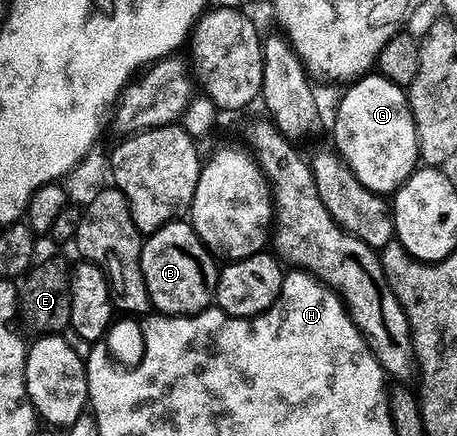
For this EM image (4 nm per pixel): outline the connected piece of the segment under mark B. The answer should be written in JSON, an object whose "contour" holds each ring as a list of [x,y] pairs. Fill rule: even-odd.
{"contour":[[[176,220],[157,228],[152,234],[146,235],[141,248],[141,276],[145,276],[145,288],[151,297],[152,307],[158,313],[172,316],[199,314],[212,305],[215,296],[215,285],[219,279],[220,267],[215,255],[210,254],[205,244],[197,236],[190,221]]]}

